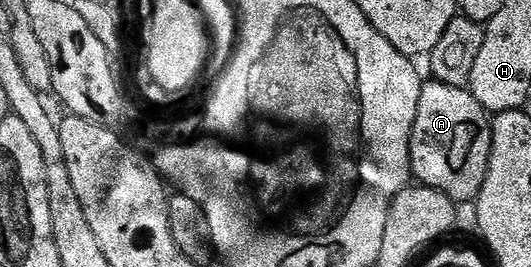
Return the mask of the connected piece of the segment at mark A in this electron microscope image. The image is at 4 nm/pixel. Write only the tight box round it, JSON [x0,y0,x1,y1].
[410,80,492,204]

